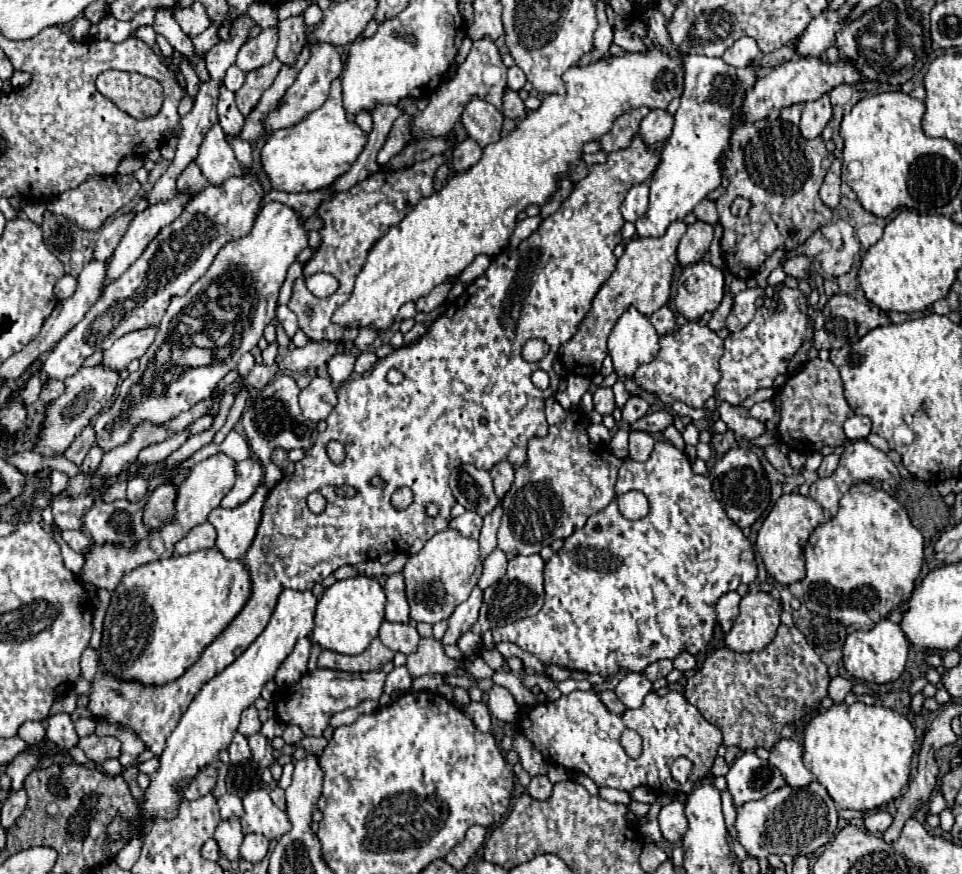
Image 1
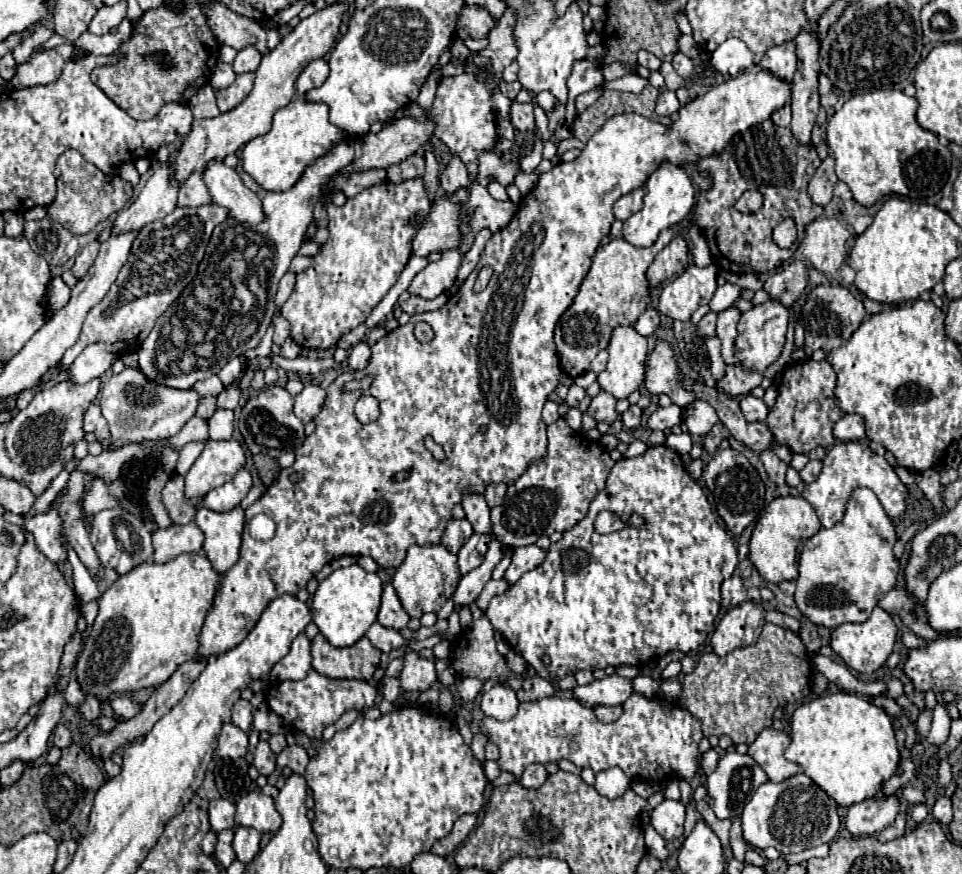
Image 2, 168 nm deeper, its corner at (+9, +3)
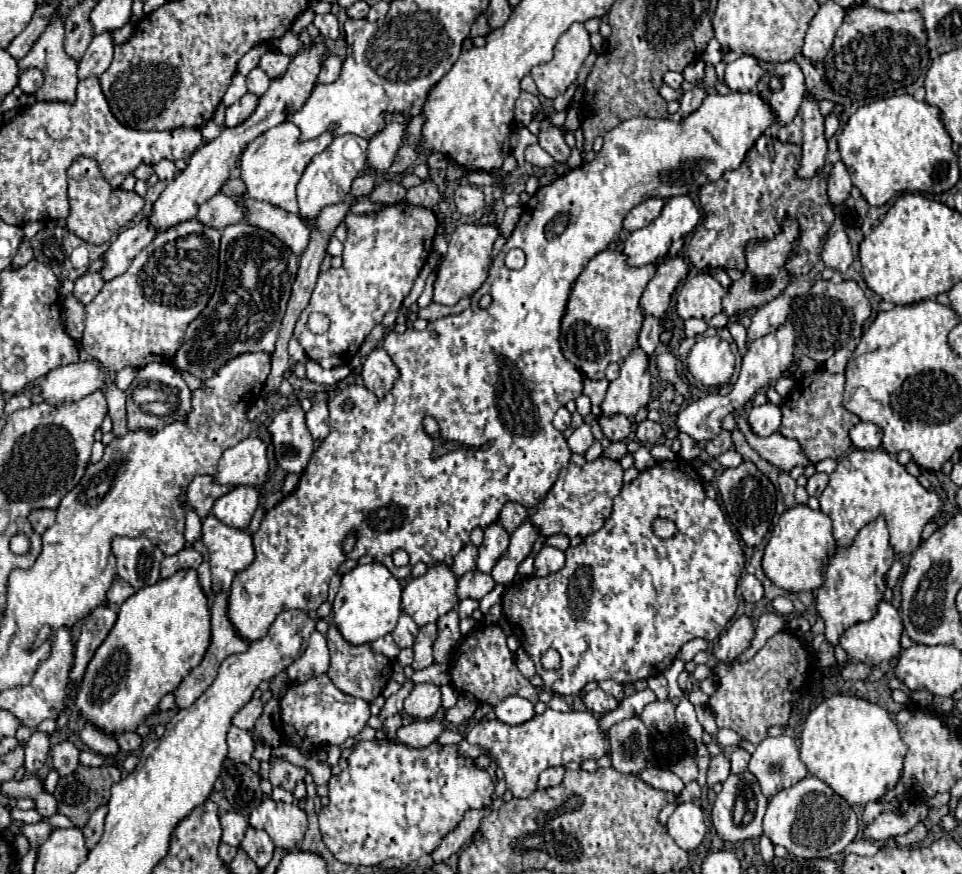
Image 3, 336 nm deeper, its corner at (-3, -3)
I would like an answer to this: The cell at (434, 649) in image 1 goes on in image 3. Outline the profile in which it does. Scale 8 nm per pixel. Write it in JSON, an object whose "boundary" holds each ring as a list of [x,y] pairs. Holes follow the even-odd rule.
{"boundary":[[[416,684],[404,700],[404,716],[408,720],[430,720],[440,710],[440,688],[434,684]]]}

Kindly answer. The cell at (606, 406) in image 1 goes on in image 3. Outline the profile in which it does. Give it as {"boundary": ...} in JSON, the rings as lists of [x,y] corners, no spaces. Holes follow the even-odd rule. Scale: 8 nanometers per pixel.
{"boundary":[[[600,416],[600,428],[604,432],[606,438],[610,438],[612,442],[616,440],[626,440],[632,432],[632,424],[626,416],[614,416],[614,418],[606,418]]]}

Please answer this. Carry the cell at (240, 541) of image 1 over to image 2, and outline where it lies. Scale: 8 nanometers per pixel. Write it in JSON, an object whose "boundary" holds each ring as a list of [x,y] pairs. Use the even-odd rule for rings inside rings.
{"boundary":[[[240,506],[228,512],[198,508],[194,522],[204,532],[204,554],[212,566],[224,574],[238,562],[238,550],[244,530],[244,510]]]}

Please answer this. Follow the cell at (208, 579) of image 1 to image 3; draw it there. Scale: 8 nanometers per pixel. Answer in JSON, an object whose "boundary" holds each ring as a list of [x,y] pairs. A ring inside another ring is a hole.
{"boundary":[[[180,570],[154,586],[144,586],[132,594],[120,608],[118,620],[108,638],[92,656],[82,682],[76,692],[76,708],[80,716],[106,734],[134,732],[150,714],[158,710],[164,694],[174,692],[186,674],[200,664],[210,646],[210,610],[208,600],[200,588],[196,570]]]}

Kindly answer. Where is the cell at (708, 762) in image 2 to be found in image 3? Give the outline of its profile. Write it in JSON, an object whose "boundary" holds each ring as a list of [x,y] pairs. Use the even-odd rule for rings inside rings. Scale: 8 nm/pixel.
{"boundary":[[[718,754],[710,760],[708,768],[708,786],[714,786],[716,782],[724,782],[730,776],[730,762],[724,754]]]}

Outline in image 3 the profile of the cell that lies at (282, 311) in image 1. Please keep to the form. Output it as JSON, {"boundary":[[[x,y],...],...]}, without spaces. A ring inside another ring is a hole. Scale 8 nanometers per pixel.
{"boundary":[[[292,338],[290,340],[290,346],[288,346],[288,354],[290,354],[290,360],[292,360],[292,364],[298,364],[298,362],[302,362],[302,364],[306,364],[306,354],[304,354],[304,348],[300,346],[300,342],[296,340],[296,338]]]}

